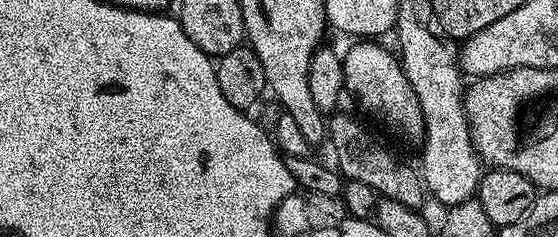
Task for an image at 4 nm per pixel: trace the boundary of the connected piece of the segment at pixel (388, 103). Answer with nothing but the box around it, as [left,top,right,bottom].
[341,42,425,137]

